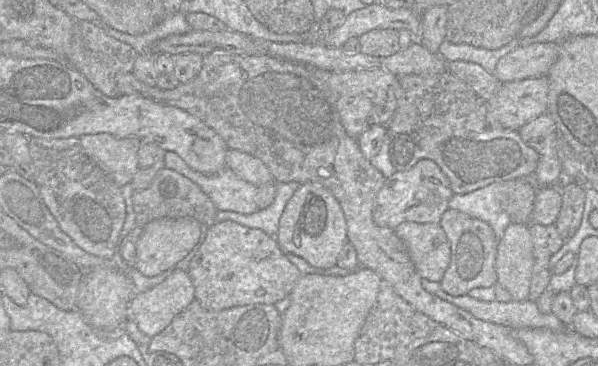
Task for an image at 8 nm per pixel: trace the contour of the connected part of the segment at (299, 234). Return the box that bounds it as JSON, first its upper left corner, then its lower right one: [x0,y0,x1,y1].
[275,184,347,269]

